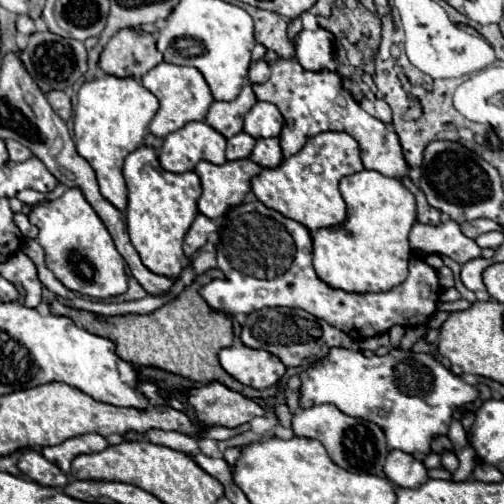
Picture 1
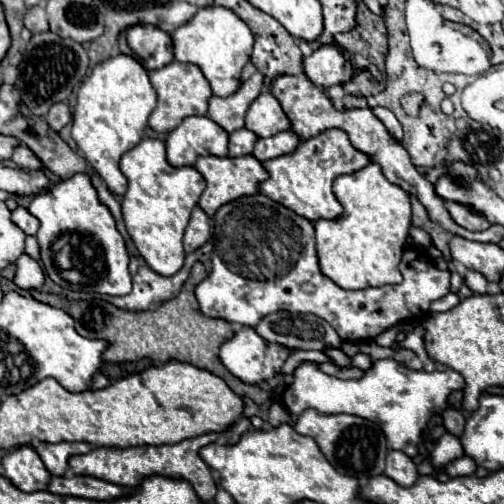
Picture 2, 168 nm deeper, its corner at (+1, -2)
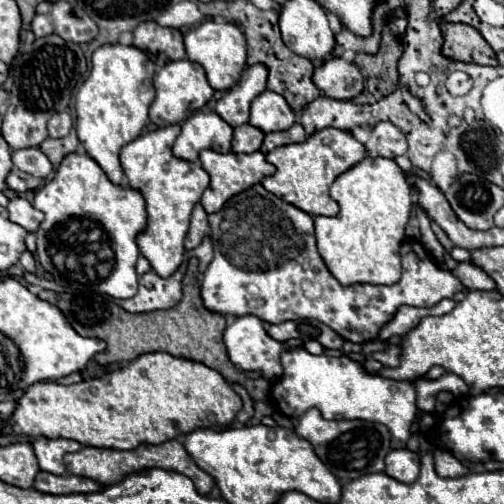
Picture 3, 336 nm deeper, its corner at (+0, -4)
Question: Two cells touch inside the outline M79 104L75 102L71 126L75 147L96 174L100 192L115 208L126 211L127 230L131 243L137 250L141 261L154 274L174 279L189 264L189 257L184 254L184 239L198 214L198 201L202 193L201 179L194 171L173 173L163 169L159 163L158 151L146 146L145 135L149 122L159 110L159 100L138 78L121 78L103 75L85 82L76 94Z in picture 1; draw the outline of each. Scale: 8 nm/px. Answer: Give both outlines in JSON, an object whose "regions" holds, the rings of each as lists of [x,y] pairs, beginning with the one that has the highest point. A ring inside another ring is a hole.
{"regions":[[[[103,75],[85,82],[76,94],[77,97],[79,97],[79,104],[77,102],[74,104],[72,120],[72,124],[75,122],[75,128],[71,126],[77,153],[90,163],[96,174],[100,192],[105,199],[109,200],[115,208],[126,211],[128,188],[122,173],[123,163],[127,155],[145,144],[144,138],[147,134],[149,122],[159,110],[159,100],[157,100],[155,94],[152,94],[143,86],[140,79],[132,77],[121,78],[113,75]]],[[[145,144],[125,157],[122,173],[128,188],[126,219],[131,243],[151,272],[172,279],[179,277],[189,264],[189,257],[184,254],[182,247],[198,214],[201,179],[194,171],[176,174],[163,169],[158,151]]]]}

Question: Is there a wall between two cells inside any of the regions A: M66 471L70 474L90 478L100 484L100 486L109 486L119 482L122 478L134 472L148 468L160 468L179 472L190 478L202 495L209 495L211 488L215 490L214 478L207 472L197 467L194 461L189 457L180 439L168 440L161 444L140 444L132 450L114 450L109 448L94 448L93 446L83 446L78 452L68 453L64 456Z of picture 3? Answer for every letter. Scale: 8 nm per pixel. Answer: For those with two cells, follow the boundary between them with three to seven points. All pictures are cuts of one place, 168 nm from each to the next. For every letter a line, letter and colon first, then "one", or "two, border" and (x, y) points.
A: one

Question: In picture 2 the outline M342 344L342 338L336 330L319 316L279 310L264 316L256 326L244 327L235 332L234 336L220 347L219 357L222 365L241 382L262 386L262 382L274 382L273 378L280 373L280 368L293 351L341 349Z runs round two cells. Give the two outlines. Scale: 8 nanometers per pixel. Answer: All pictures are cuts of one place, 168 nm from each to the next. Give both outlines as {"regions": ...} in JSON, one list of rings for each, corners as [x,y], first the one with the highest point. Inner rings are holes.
{"regions":[[[[283,310],[271,312],[253,329],[263,341],[293,351],[341,349],[343,344],[342,338],[328,322],[312,314],[305,315]]],[[[244,327],[222,344],[219,357],[222,365],[226,366],[226,369],[241,382],[262,386],[264,385],[262,382],[274,382],[273,378],[280,373],[280,368],[292,352],[293,350],[286,349],[284,346],[271,345],[271,342],[263,341],[263,338],[255,334],[253,327]]]]}

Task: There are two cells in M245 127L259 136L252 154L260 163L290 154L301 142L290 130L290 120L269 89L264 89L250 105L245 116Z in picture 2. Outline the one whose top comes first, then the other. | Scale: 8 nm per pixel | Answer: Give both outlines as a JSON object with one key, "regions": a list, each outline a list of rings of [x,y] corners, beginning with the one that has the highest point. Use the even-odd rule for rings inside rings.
{"regions":[[[[269,89],[252,102],[245,116],[245,127],[260,138],[268,138],[291,128],[290,120]]],[[[290,129],[268,138],[260,138],[255,142],[252,154],[260,163],[284,154],[290,154],[300,144],[299,137]]]]}

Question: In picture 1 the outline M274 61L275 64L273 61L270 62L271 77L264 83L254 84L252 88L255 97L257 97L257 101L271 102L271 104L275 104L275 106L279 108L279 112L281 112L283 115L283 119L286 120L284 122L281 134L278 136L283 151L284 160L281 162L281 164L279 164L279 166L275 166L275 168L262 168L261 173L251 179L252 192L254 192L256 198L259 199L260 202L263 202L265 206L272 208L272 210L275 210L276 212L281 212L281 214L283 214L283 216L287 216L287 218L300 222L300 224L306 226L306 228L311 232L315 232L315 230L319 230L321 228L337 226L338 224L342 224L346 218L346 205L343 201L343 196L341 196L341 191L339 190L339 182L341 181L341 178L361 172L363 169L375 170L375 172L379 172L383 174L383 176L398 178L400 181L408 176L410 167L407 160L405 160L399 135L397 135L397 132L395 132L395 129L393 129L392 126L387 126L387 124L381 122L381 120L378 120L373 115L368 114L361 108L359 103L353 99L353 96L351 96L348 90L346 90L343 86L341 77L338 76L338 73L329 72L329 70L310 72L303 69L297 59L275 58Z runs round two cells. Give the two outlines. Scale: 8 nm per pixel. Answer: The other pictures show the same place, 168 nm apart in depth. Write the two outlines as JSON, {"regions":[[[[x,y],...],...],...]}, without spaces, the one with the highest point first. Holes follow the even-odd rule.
{"regions":[[[[275,58],[274,61],[275,64],[270,62],[271,77],[264,83],[254,84],[252,88],[257,101],[275,104],[286,120],[278,136],[284,159],[299,152],[316,134],[346,132],[359,143],[364,169],[375,170],[383,176],[398,178],[400,181],[408,176],[409,163],[405,160],[395,129],[365,112],[345,89],[338,73],[329,70],[310,72],[303,69],[297,59]]],[[[336,131],[321,132],[307,141],[299,152],[285,158],[279,166],[262,168],[261,173],[251,179],[251,187],[256,198],[265,206],[281,212],[283,216],[296,220],[311,232],[315,232],[315,230],[337,226],[344,222],[346,205],[339,190],[339,182],[341,178],[361,172],[363,169],[359,143],[350,134]]]]}

